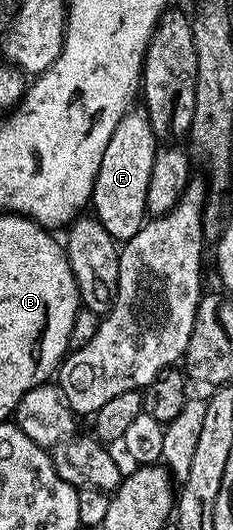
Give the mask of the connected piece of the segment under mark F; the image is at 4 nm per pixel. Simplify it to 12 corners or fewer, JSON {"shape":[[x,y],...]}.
{"shape":[[144,109],[115,124],[91,210],[122,244],[146,221],[159,149]]}

